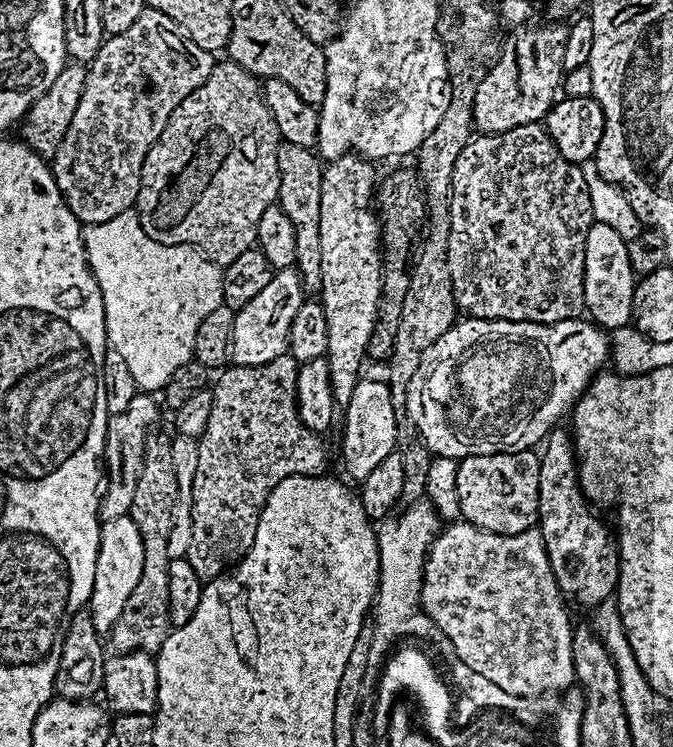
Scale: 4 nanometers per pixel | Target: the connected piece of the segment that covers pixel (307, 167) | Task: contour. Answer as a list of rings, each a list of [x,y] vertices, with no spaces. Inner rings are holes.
[[[280,143],[278,146],[278,174],[280,175],[280,195],[278,203],[286,212],[286,218],[294,224],[296,239],[295,269],[299,273],[300,283],[308,294],[320,291],[322,278],[322,238],[320,237],[320,207],[322,206],[322,161],[312,148],[303,148],[297,144]]]

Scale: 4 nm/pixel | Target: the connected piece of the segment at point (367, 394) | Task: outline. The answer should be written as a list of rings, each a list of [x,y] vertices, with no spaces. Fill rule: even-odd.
[[[362,378],[356,384],[350,402],[344,409],[344,440],[342,460],[348,475],[363,482],[382,459],[395,451],[396,418],[393,410],[391,388],[383,380]],[[345,415],[345,416],[344,416]]]

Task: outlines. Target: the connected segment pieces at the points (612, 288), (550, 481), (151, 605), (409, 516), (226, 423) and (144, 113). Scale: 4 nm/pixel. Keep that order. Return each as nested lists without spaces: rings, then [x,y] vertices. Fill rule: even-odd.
[[[593,223],[586,238],[584,267],[584,306],[587,315],[604,330],[627,327],[632,319],[633,287],[634,273],[628,258],[627,243],[618,233],[610,230],[610,226]]]
[[[563,427],[548,433],[539,453],[538,466],[538,531],[544,540],[548,561],[565,601],[595,609],[609,599],[620,581],[620,549],[617,541],[608,537],[608,528],[595,516],[593,505],[584,499],[578,475],[578,457],[574,441]]]
[[[149,435],[144,444],[144,457],[140,460],[140,472],[136,475],[134,500],[130,502],[128,515],[134,526],[138,526],[138,534],[142,536],[142,576],[138,578],[138,586],[134,586],[134,594],[130,594],[122,614],[118,614],[118,622],[114,622],[110,633],[113,653],[146,652],[155,654],[160,651],[162,642],[168,637],[168,555],[166,554],[166,538],[170,534],[170,510],[172,499],[176,496],[176,475],[172,462],[172,446],[169,437]]]
[[[424,498],[417,500],[415,504],[407,505],[403,511],[401,516],[393,515],[391,518],[385,519],[379,525],[376,533],[376,545],[380,551],[380,586],[376,590],[374,601],[376,624],[371,625],[372,641],[368,651],[368,671],[372,674],[379,673],[383,669],[390,655],[390,649],[393,647],[391,644],[395,642],[396,636],[417,636],[420,640],[439,641],[441,639],[438,626],[420,607],[420,591],[424,581],[424,560],[428,556],[428,548],[435,542],[441,531],[442,520],[428,500]]]
[[[285,354],[258,366],[225,367],[216,385],[215,380],[211,385],[210,418],[198,441],[198,466],[192,479],[192,537],[186,557],[202,582],[213,580],[230,562],[239,560],[250,550],[260,512],[278,482],[287,476],[319,476],[325,471],[324,459],[328,454],[320,441],[323,439],[304,426],[300,409],[296,407],[297,371],[298,361]]]
[[[145,7],[144,12],[138,14],[137,20],[134,21],[127,30],[122,30],[122,34],[108,36],[107,39],[105,39],[104,44],[98,50],[98,54],[93,58],[92,63],[87,65],[88,77],[84,83],[82,98],[78,98],[78,106],[74,110],[74,118],[62,138],[62,142],[58,146],[56,155],[51,157],[50,160],[52,176],[56,179],[58,190],[66,202],[66,206],[73,212],[81,225],[87,226],[90,224],[110,222],[110,218],[118,218],[118,214],[129,211],[129,209],[135,205],[136,199],[138,198],[138,190],[140,189],[142,166],[144,165],[146,154],[152,149],[152,144],[155,140],[162,134],[162,130],[166,126],[170,114],[174,114],[176,107],[179,106],[195,88],[202,86],[202,82],[206,82],[213,63],[213,53],[202,50],[197,44],[189,43],[178,31],[175,22],[156,8]]]

